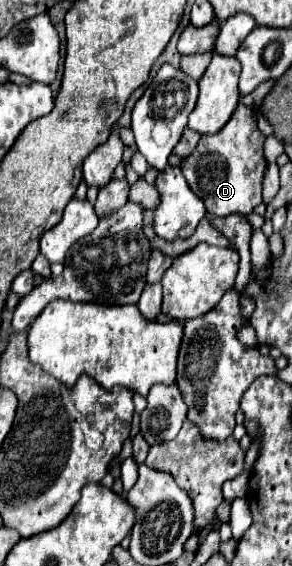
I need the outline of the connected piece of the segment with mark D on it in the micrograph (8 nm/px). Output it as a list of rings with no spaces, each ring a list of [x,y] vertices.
[[[239,104],[231,120],[215,134],[201,136],[197,148],[181,162],[181,172],[187,178],[191,190],[205,202],[207,214],[251,214],[261,202],[261,180],[267,168],[263,156],[265,136],[257,128],[255,110]]]

